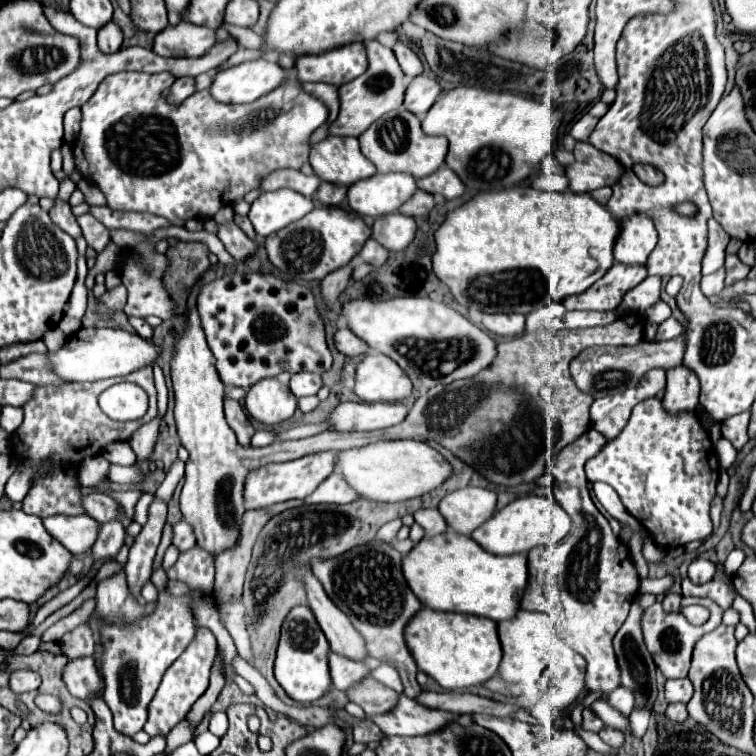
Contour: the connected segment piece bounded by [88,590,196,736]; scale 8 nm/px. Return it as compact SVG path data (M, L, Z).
M168 590L158 594L158 606L154 614L136 620L132 626L98 624L96 616L90 616L90 626L98 632L102 642L102 670L104 670L104 700L114 714L114 726L124 736L134 736L142 730L148 718L148 704L154 698L162 674L192 642L196 626L190 610L190 598L174 598Z

